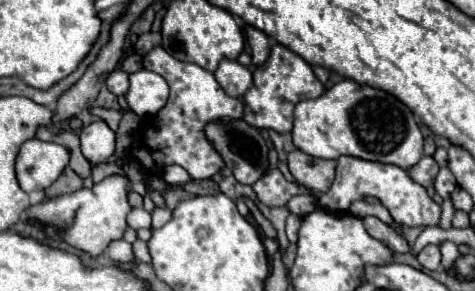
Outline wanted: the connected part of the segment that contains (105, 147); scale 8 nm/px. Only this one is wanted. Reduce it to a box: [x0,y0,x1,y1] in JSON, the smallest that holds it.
[80,121,114,163]

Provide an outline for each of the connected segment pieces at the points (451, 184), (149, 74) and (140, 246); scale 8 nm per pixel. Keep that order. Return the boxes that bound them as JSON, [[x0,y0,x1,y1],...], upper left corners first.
[[434,167,456,199],[126,69,168,119],[132,239,152,263]]

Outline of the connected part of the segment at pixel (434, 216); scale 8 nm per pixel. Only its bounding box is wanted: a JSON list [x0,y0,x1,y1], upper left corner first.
[320,157,440,227]

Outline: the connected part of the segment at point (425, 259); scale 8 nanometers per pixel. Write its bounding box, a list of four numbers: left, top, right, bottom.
[416,245,440,269]

